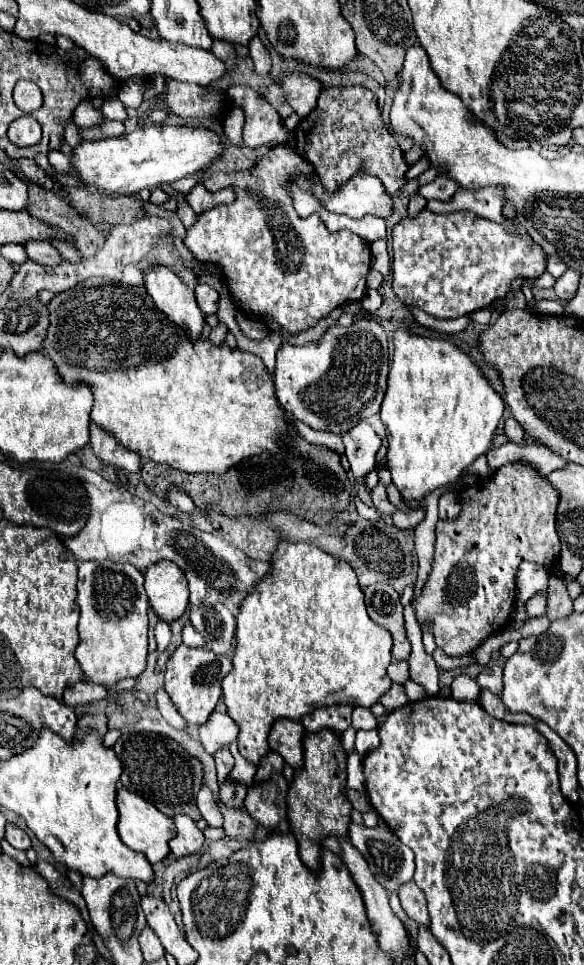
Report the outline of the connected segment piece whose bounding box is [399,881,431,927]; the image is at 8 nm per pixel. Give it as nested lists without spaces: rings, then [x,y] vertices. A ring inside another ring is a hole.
[[[411,881],[407,885],[403,885],[399,889],[399,899],[403,905],[403,911],[417,923],[423,927],[429,927],[429,913],[427,913],[427,901],[423,891],[417,889],[417,885]]]

